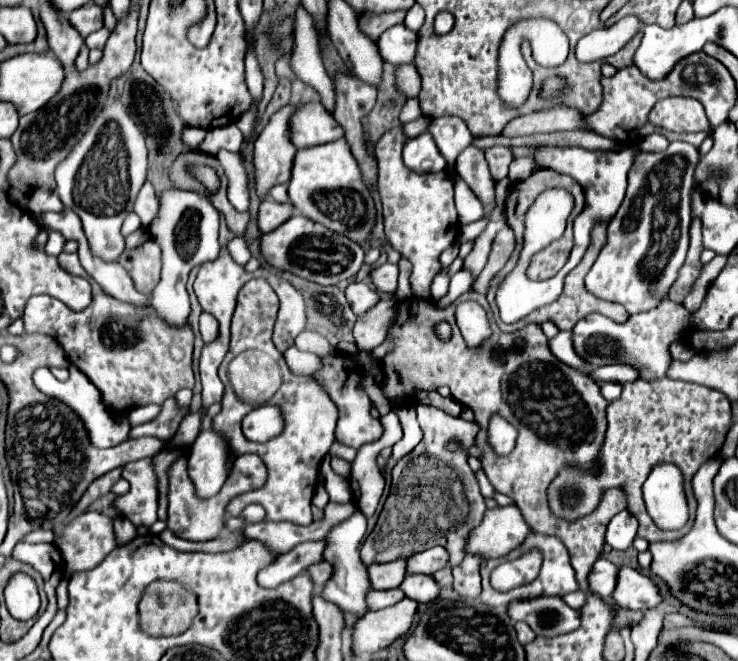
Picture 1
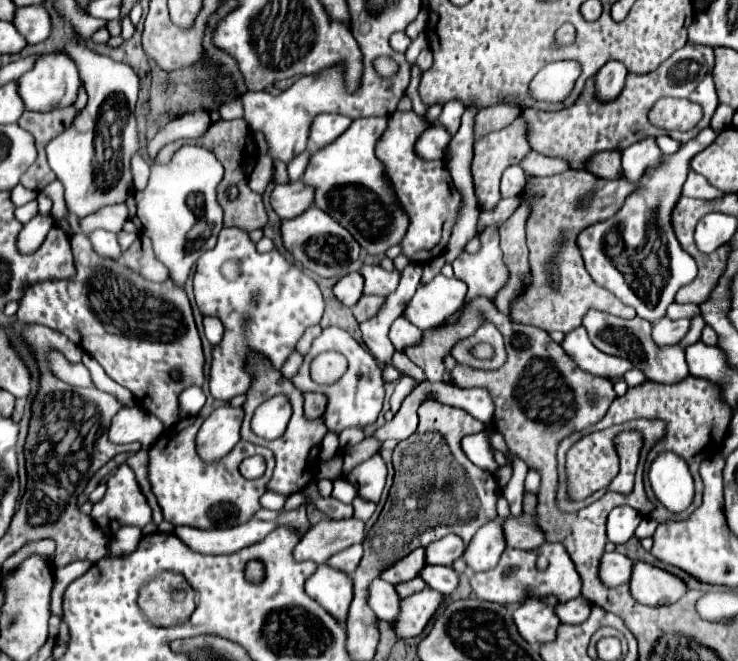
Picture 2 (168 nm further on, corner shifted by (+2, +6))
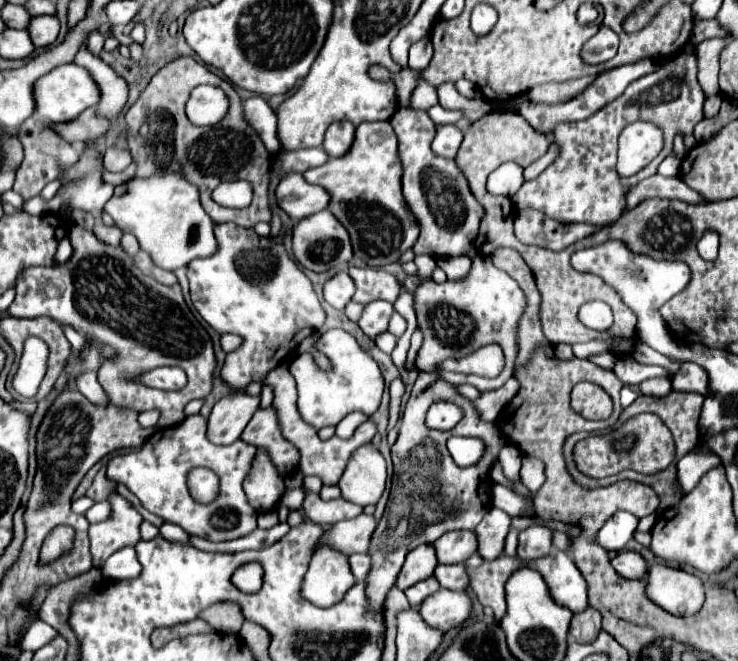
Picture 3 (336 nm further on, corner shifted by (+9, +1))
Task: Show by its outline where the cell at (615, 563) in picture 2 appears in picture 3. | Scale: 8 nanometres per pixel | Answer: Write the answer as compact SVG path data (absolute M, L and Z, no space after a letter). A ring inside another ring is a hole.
M633 551L617 553L617 557L611 559L611 565L623 579L643 579L647 571L647 561Z

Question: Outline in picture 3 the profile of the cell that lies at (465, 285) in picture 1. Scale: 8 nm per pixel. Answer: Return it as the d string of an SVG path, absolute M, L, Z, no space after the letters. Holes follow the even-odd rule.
M395 313L389 321L389 333L393 333L395 337L401 337L405 333L405 329L407 329L407 322L399 313Z

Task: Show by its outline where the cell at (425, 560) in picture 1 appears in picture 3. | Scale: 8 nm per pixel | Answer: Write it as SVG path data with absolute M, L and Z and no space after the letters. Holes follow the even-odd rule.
M449 531L433 543L439 563L463 563L475 553L473 531Z

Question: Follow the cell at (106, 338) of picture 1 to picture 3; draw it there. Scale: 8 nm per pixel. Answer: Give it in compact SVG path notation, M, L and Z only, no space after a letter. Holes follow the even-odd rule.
M73 227L71 231L71 245L73 245L73 255L69 261L57 267L31 267L29 271L23 271L17 279L17 295L15 301L9 307L9 313L19 319L35 319L35 317L51 317L57 323L71 325L75 331L83 333L89 341L107 345L115 349L115 355L109 359L103 359L97 375L99 383L105 389L107 397L111 403L119 407L129 407L137 413L141 411L159 411L159 423L157 427L173 427L185 419L183 407L191 399L205 399L213 387L211 383L211 373L215 369L215 355L213 355L213 345L207 335L207 331L199 325L199 321L193 317L189 307L185 305L185 299L181 295L179 285L161 285L155 279L145 277L137 267L133 267L133 261L121 247L109 247L103 245L91 231L83 227ZM163 365L177 365L181 367L187 377L189 385L185 385L185 391L157 391L151 389L143 383L139 383L139 377L147 371L153 371L155 367Z

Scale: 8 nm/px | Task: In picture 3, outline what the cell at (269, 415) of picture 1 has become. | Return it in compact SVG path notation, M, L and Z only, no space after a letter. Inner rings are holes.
M341 329L325 331L317 341L317 349L323 349L323 353L331 359L333 371L329 373L319 371L309 353L297 355L289 365L289 371L297 381L297 391L299 391L297 407L301 417L315 429L321 429L327 425L337 425L345 415L353 411L373 415L381 403L385 387L379 365L361 351L357 341L349 333Z

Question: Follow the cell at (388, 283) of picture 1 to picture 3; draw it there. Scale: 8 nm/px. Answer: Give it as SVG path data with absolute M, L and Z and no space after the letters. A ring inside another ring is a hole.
M349 269L349 275L355 281L355 295L353 301L357 303L371 303L377 299L385 299L389 303L393 303L399 295L399 281L385 273L385 271L377 271L377 269Z

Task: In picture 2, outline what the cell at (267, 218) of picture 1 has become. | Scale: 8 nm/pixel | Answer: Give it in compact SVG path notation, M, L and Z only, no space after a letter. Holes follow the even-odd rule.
M302 180L276 184L270 196L270 204L282 220L296 218L314 204L314 190L312 186L304 184Z

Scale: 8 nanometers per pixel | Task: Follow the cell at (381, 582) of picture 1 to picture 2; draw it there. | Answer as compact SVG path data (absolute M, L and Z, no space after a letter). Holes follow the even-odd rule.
M416 548L412 554L408 554L400 562L396 562L396 566L390 566L388 570L384 570L384 574L380 578L390 582L390 584L408 582L408 580L416 578L424 566L426 566L426 562L424 562L424 548Z

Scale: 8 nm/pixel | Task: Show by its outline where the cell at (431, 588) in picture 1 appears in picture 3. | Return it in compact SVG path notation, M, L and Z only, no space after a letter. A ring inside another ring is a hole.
M437 565L433 577L439 581L443 589L451 591L463 591L469 585L467 569L463 565Z

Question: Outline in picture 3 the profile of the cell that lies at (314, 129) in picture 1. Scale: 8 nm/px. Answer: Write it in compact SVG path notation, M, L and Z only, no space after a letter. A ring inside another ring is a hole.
M335 121L335 123L331 123L327 127L327 131L325 131L323 149L331 157L341 157L345 153L345 149L351 147L353 131L355 131L355 125L349 123L349 121Z

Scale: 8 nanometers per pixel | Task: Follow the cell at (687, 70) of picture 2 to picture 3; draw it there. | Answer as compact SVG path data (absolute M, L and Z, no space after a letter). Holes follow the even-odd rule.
M683 51L679 55L675 55L671 61L667 61L663 67L657 67L657 71L643 75L641 79L633 81L625 93L615 99L613 103L609 103L607 107L603 107L601 111L597 111L595 115L591 115L589 119L583 121L571 121L571 123L557 123L551 131L555 145L559 147L559 153L555 157L555 161L535 179L525 183L517 193L515 193L515 207L517 209L539 209L543 211L547 217L559 221L559 223L589 223L589 225L605 225L611 223L613 219L617 219L617 215L621 215L621 211L625 209L625 191L639 183L641 179L653 175L657 171L657 165L671 153L671 143L673 137L677 133L683 135L691 135L693 127L703 119L703 101L705 101L705 93L697 81L697 53L695 51ZM635 121L649 121L655 123L661 131L663 131L663 139L665 139L665 147L659 153L659 157L655 161L649 163L649 167L645 167L643 171L639 171L633 177L619 177L619 173L615 171L615 163L617 163L617 137L621 133L621 129L625 129L629 123Z

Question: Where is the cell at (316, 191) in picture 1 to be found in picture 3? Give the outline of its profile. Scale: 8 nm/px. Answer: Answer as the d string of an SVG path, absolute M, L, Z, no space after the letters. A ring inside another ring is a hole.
M389 121L357 125L353 145L343 157L329 159L325 165L305 171L303 177L309 183L319 185L327 189L327 193L331 193L327 209L347 229L353 251L363 263L371 267L395 263L399 255L411 249L417 241L419 227L401 195L397 137Z

